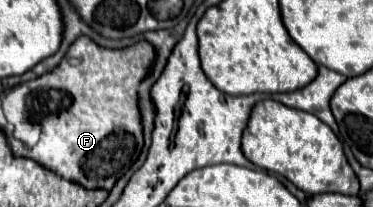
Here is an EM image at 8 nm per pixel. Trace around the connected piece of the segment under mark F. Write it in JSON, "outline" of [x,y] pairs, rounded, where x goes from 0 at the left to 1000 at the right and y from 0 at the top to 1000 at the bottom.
{"outline":[[[209,179],[177,246],[166,314],[80,391],[75,488],[97,507],[97,536],[107,527],[102,546],[118,575],[97,585],[107,604],[107,681],[97,691],[97,710],[91,720],[54,710],[54,749],[91,768],[113,807],[155,836],[166,865],[209,884],[231,913],[295,923],[306,903],[306,874],[316,874],[316,855],[327,855],[349,816],[349,797],[370,768],[386,700],[381,585],[370,536],[370,401],[381,391],[381,372],[391,372],[408,304],[413,304],[413,227],[397,198],[375,198],[338,237],[279,237],[263,227],[241,179]]]}

